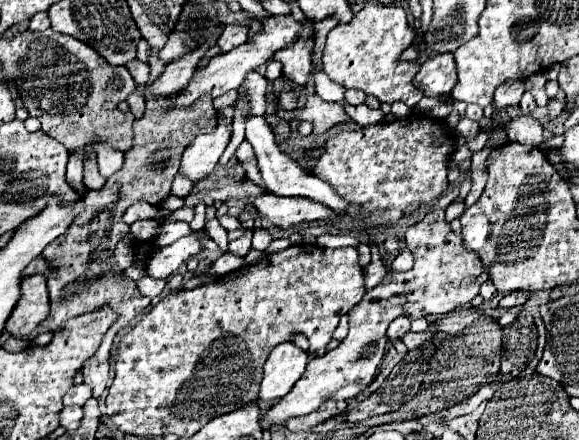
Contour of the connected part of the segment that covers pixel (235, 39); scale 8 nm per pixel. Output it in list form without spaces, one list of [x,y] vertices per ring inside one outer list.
[[[230,24],[224,28],[218,46],[222,52],[230,52],[232,48],[236,48],[238,44],[244,44],[248,40],[248,26],[240,26],[240,24]]]

